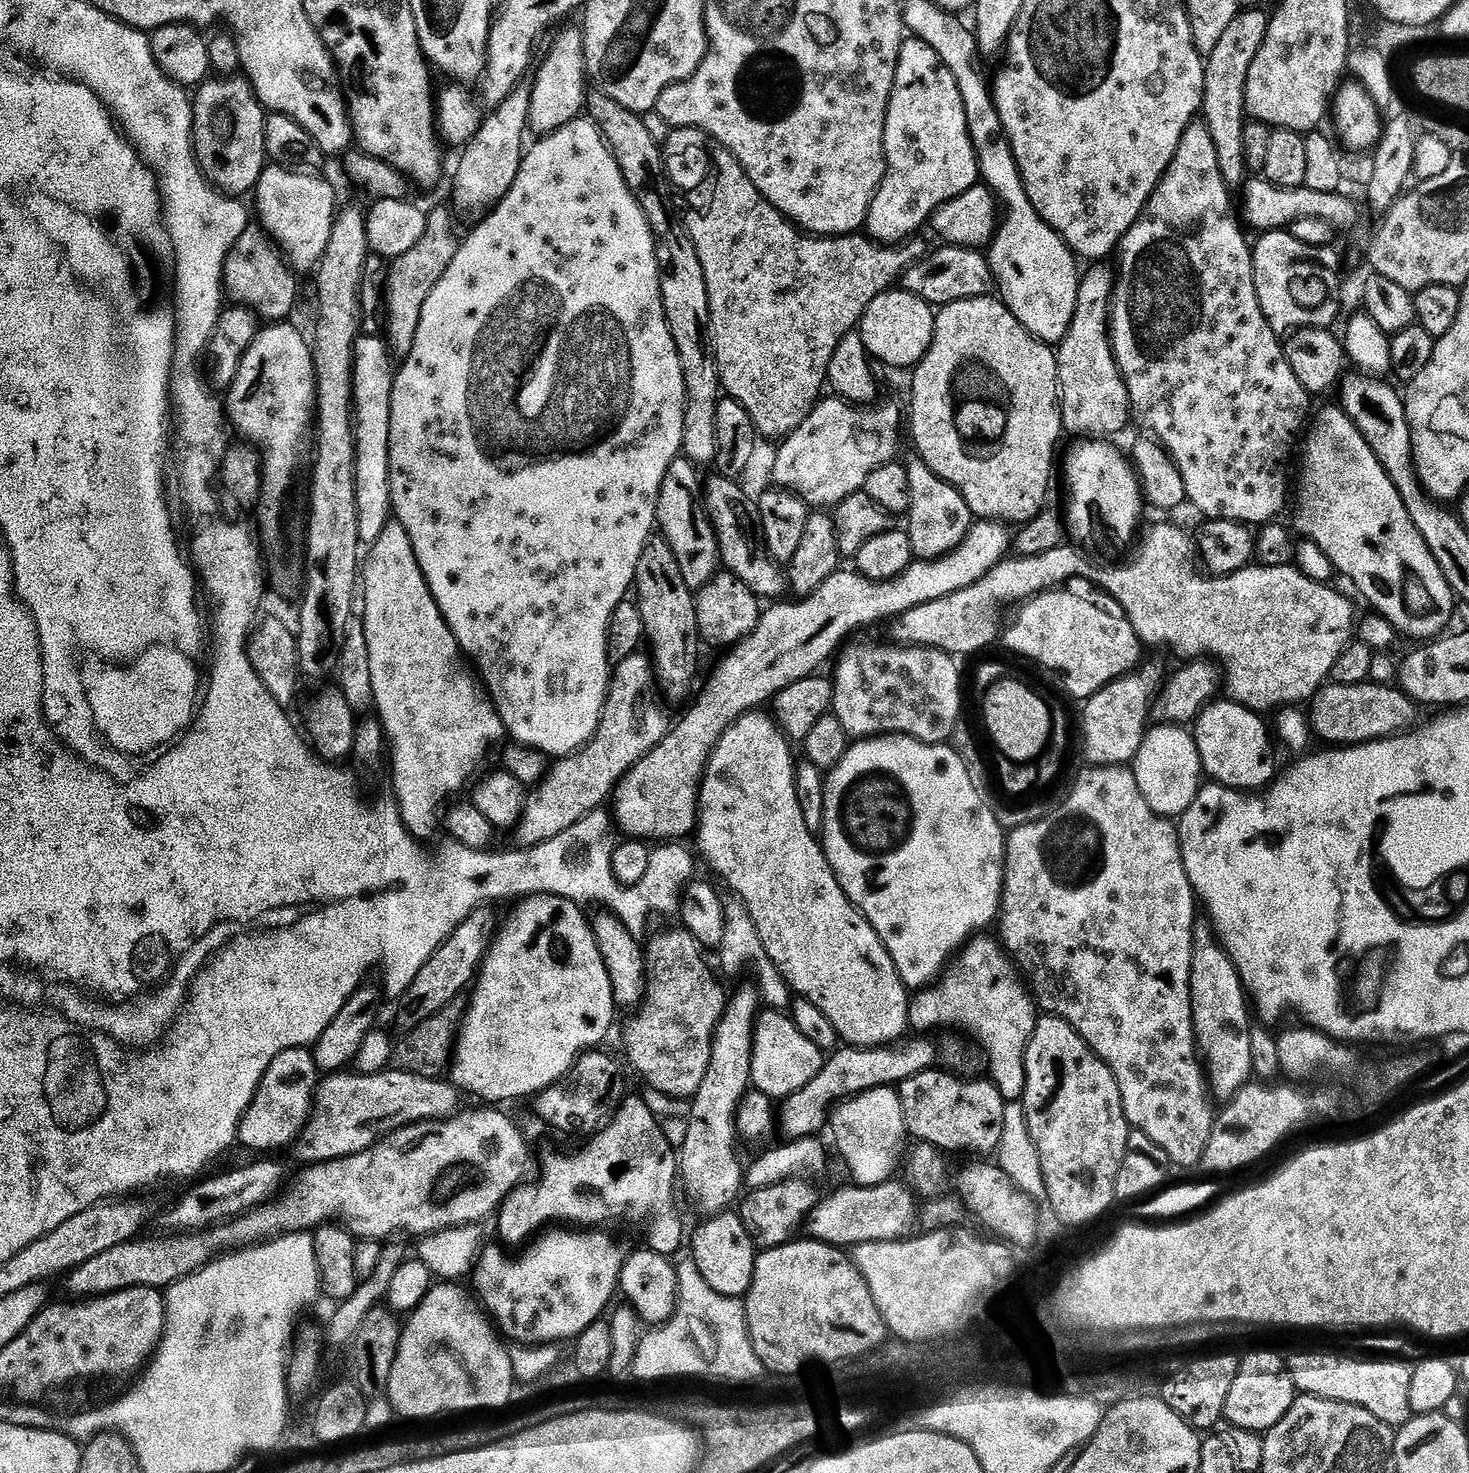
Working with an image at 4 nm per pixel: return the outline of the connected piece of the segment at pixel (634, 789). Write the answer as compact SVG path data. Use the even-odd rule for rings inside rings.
M976 522L966 533L964 540L948 555L932 560L917 559L899 576L893 576L890 580L871 580L869 576L862 576L856 570L837 570L830 578L826 578L826 582L822 582L822 586L818 586L818 590L814 590L812 596L792 602L796 604L776 602L773 603L776 604L773 608L765 607L761 611L755 630L745 640L731 645L721 655L725 656L709 674L708 681L700 692L700 700L693 702L692 709L677 722L676 729L673 732L672 729L665 731L662 742L658 742L658 746L642 757L616 785L614 820L619 831L621 828L622 831L629 832L629 837L639 838L644 842L680 842L685 839L683 836L691 837L698 828L700 785L704 779L704 770L708 767L708 760L718 746L722 734L726 734L726 730L735 720L739 720L748 712L763 709L764 703L767 700L769 703L782 690L786 690L786 686L799 680L807 680L809 676L819 673L820 667L837 655L838 649L845 643L843 640L855 628L860 628L863 624L876 624L879 620L891 621L920 604L934 602L938 598L974 586L974 582L981 580L994 565L1009 555L1010 536L1008 540L1007 530L1009 529L1000 522Z

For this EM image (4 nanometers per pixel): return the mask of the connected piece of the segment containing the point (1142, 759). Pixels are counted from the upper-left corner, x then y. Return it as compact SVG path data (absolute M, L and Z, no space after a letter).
M1156 724L1145 733L1132 769L1147 805L1165 818L1178 818L1187 813L1202 787L1200 778L1204 776L1193 733L1181 725L1172 724Z

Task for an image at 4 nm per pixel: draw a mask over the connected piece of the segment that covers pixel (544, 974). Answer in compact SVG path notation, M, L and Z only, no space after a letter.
M525 896L517 904L520 905L509 914L505 924L499 925L492 943L488 946L488 952L474 981L476 993L470 996L468 1011L460 1025L454 1055L450 1061L451 1083L459 1088L461 1093L468 1095L469 1092L470 1095L481 1096L484 1100L516 1100L519 1096L532 1098L542 1089L549 1088L551 1084L557 1084L559 1080L567 1076L579 1056L583 1056L589 1050L599 1049L603 1045L600 1043L607 1038L608 1031L612 1028L612 1019L618 1015L610 986L610 974L606 974L602 954L598 954L598 946L592 933L589 917L587 915L584 917L580 913L581 905L575 900L567 900L564 896Z

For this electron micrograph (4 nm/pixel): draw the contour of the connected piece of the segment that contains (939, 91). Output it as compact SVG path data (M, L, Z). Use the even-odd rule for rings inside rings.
M917 38L905 39L900 45L892 97L888 103L884 153L884 180L872 198L872 205L868 207L866 232L871 239L889 246L907 241L913 234L919 233L916 231L931 221L936 209L970 190L981 179L979 162L967 130L966 110L963 108L958 82L934 49Z

